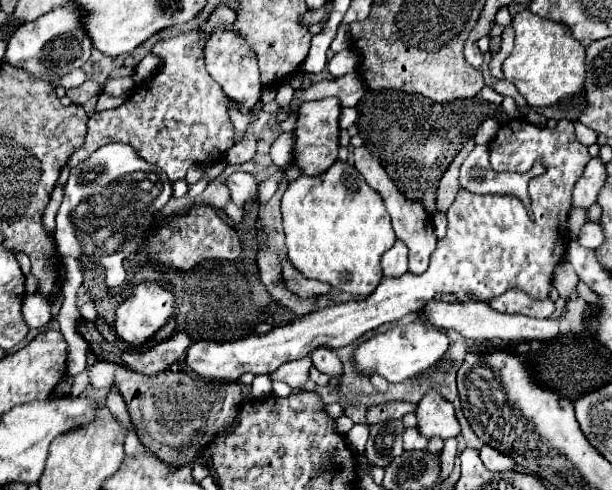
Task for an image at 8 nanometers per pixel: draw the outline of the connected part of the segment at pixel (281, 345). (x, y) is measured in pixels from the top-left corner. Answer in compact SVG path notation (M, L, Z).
M516 119L510 123L504 123L494 141L490 143L490 161L494 171L516 171L516 173L528 173L532 171L534 163L544 165L544 173L538 177L530 179L530 209L526 209L516 197L508 195L478 195L478 193L458 193L456 201L448 209L448 233L438 239L438 247L430 257L430 267L422 275L406 273L398 279L382 279L380 285L372 295L360 301L348 301L340 303L336 307L326 307L316 313L304 315L288 325L274 327L266 335L248 335L236 341L226 341L226 343L216 343L216 341L196 341L190 345L188 355L184 359L184 365L180 367L180 373L194 371L198 377L210 379L210 381L238 381L240 375L244 373L272 373L286 361L294 361L300 357L306 357L312 349L316 347L344 347L354 343L358 337L362 337L366 331L376 329L384 323L400 321L408 313L420 313L428 301L432 301L436 295L456 295L460 303L468 301L490 301L498 297L500 293L508 289L522 289L524 293L530 293L530 297L550 297L552 289L552 275L558 263L562 261L566 247L570 243L570 233L568 233L568 211L572 209L572 189L576 181L580 179L586 163L590 161L588 147L582 145L576 139L574 133L574 123L562 119L558 121L558 127L536 127L532 123L526 123L524 119Z

